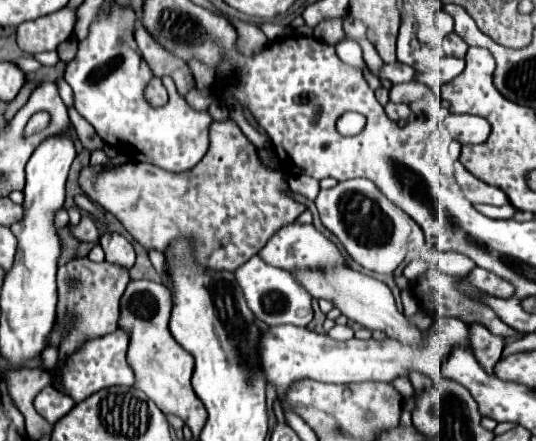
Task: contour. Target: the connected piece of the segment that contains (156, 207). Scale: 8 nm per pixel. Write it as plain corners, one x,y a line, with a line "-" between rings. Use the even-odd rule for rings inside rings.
212,121
210,123
210,147
208,147
208,153
202,157
202,161
192,167
190,171
182,171
182,173
172,173
172,171
164,171
160,167
154,167
150,163
124,163
124,165
88,165
80,171
80,177
78,177
78,183
82,187
82,191
96,203
100,203
106,211
110,211
124,227
126,231
144,247
144,249
158,249
160,253
164,253
164,249
168,247
168,243
174,239
174,237
180,237
180,235
186,235
190,239
194,239
194,247
196,247
196,257
198,261
206,267
206,269
228,269
228,271
234,271
238,269
246,259
250,259
252,255
256,255
264,245
266,241
286,223
294,221
302,211
306,211
306,205
298,203
290,193
290,187
286,183
286,175
282,171
276,171
276,169
270,169
266,167
260,157
258,157
258,149
244,137
244,133
240,131
240,127
234,123
234,121

